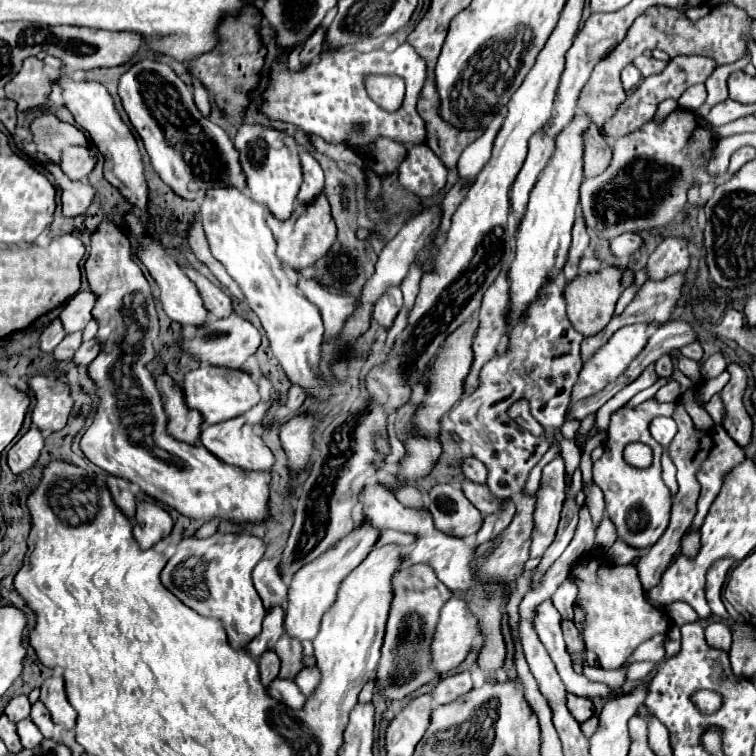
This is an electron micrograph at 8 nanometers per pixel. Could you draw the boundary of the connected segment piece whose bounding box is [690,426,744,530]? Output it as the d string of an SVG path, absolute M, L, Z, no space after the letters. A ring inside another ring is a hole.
M716 426L712 430L712 440L714 440L712 452L708 454L708 458L704 460L704 464L700 466L700 470L696 474L702 490L700 490L700 498L698 498L698 512L690 526L692 530L698 530L702 526L704 516L722 486L724 474L728 474L736 464L740 464L744 460L742 448L726 434L726 430L722 426Z

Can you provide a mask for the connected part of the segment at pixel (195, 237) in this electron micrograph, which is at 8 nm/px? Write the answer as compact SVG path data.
M196 222L196 224L192 226L192 230L188 232L188 242L190 242L192 250L196 252L196 256L198 256L198 258L200 258L200 260L202 260L202 262L212 270L212 274L220 280L220 284L224 284L232 296L236 296L236 298L244 300L244 298L242 298L240 288L236 286L236 282L226 274L224 266L222 266L222 264L220 264L220 262L210 254L208 240L206 240L206 236L204 236L204 230L202 230L202 224L200 224L200 222Z

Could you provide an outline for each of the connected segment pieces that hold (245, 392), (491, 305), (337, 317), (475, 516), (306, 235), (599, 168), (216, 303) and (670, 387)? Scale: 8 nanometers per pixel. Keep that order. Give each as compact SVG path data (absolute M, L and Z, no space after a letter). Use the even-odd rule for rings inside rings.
M200 366L198 370L192 370L186 374L182 388L184 388L184 398L188 408L198 410L204 422L208 422L209 425L238 418L262 400L258 392L258 384L250 378L248 372L238 368L228 370L222 366Z
M500 274L482 298L482 306L478 312L480 328L478 328L478 332L474 336L474 344L472 344L474 362L472 362L472 370L466 378L464 394L470 394L476 388L478 372L482 370L482 366L488 360L492 360L496 356L496 346L506 332L506 318L504 318L506 306L508 306L508 278L506 278L506 274Z
M296 272L298 276L298 286L304 292L304 296L314 302L322 314L324 320L324 328L326 328L326 338L334 336L336 332L340 332L344 320L348 314L352 314L352 298L344 298L340 294L332 294L328 290L324 290L316 280L312 280L310 276L306 276L304 272Z
M458 484L432 486L426 494L426 508L432 514L434 526L456 538L476 534L482 524L482 514L464 496Z
M318 194L316 202L308 202L308 206L298 204L296 210L292 212L292 218L288 218L286 222L280 222L278 218L272 218L272 214L268 214L266 224L274 232L274 238L278 244L276 256L288 268L294 268L294 270L310 268L318 258L322 258L328 252L328 248L336 240L336 224L330 216L330 204L326 200L326 194Z
M594 124L588 126L588 130L584 130L584 178L590 176L598 176L602 174L608 164L612 160L612 148L608 146L608 142L600 136L598 128Z
M188 270L186 274L188 274L188 278L196 284L198 292L200 292L200 296L202 296L202 300L204 300L204 308L206 308L212 316L216 316L216 318L226 318L228 314L234 312L230 296L228 296L220 286L212 284L208 278L204 278L202 274L198 274L196 270Z
M675 380L669 381L661 387L655 394L654 398L659 402L675 402L680 397L680 384Z

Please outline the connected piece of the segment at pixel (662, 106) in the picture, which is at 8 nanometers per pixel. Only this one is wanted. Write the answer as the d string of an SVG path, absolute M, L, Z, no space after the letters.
M667 99L661 102L658 105L657 111L653 117L652 122L662 122L664 120L664 116L668 116L673 110L678 107L678 103L676 100Z

